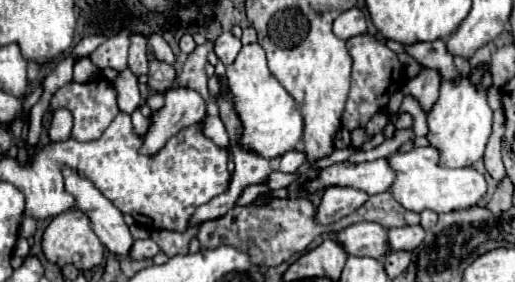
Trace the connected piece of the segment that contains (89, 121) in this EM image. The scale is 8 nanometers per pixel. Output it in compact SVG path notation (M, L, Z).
M95 78L93 82L87 82L87 84L67 84L63 88L57 90L57 94L53 96L51 100L51 108L57 110L57 108L67 108L73 112L73 118L75 118L75 126L73 126L73 138L79 140L79 142L87 142L87 140L97 140L105 130L107 126L111 124L111 120L119 114L119 108L117 108L117 94L115 90L111 88L111 84L103 78Z

